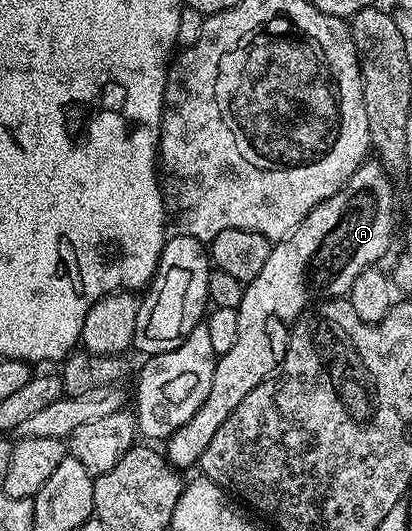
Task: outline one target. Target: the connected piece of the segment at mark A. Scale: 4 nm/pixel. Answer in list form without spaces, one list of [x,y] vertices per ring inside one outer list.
[[[367,159],[362,166],[344,183],[336,195],[311,211],[304,218],[302,225],[291,237],[277,242],[271,248],[268,260],[256,279],[252,279],[243,291],[243,299],[237,309],[240,328],[236,331],[236,344],[232,351],[217,358],[215,374],[212,375],[211,390],[199,410],[186,423],[175,430],[165,442],[164,456],[175,469],[186,471],[189,465],[197,466],[202,460],[212,435],[240,407],[244,395],[248,395],[257,385],[263,384],[270,372],[275,372],[281,358],[286,356],[286,347],[290,344],[290,331],[294,322],[306,312],[310,301],[310,289],[322,293],[323,298],[338,299],[349,294],[352,283],[360,271],[379,264],[378,260],[390,249],[390,240],[394,237],[394,185],[390,182],[391,174],[378,159]]]

